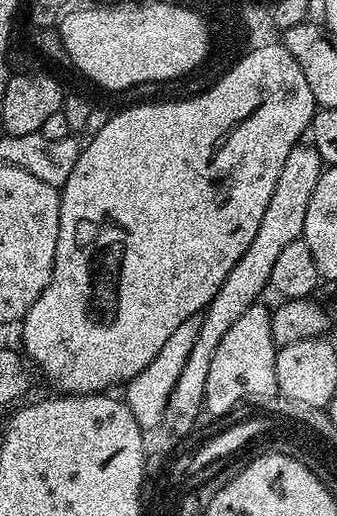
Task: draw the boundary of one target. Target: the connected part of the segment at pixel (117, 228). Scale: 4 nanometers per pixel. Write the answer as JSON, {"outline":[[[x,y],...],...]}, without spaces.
{"outline":[[[260,44],[252,50],[237,66],[232,66],[205,94],[200,94],[197,98],[184,98],[181,102],[152,102],[149,106],[132,106],[129,110],[120,110],[117,114],[113,113],[109,117],[106,125],[102,129],[95,131],[91,135],[92,139],[87,143],[83,143],[80,155],[74,170],[70,174],[70,178],[66,180],[64,186],[60,190],[60,223],[58,224],[58,248],[54,252],[54,268],[50,276],[50,284],[46,284],[46,288],[42,288],[42,296],[38,296],[38,300],[34,300],[32,307],[26,311],[22,319],[24,325],[24,346],[22,345],[22,353],[29,363],[37,371],[48,377],[48,382],[53,386],[53,391],[59,392],[61,395],[69,394],[102,394],[111,391],[111,386],[119,384],[127,384],[130,379],[137,378],[144,369],[147,368],[154,360],[154,356],[158,356],[158,352],[162,352],[162,344],[166,344],[166,340],[170,340],[170,336],[174,336],[174,328],[178,328],[178,324],[182,324],[188,318],[195,318],[212,302],[212,297],[218,292],[218,288],[222,288],[222,280],[226,280],[226,276],[230,276],[230,268],[234,268],[234,264],[238,264],[238,260],[242,260],[242,256],[246,252],[246,248],[250,248],[254,236],[258,236],[258,224],[262,224],[262,216],[266,216],[266,204],[270,204],[270,196],[274,196],[274,184],[278,184],[278,176],[282,176],[282,164],[286,164],[286,156],[290,156],[290,152],[301,141],[300,138],[309,133],[312,118],[316,115],[317,104],[314,95],[310,92],[310,87],[306,84],[306,78],[303,75],[302,68],[299,67],[298,60],[291,55],[287,47],[283,44]]]}

